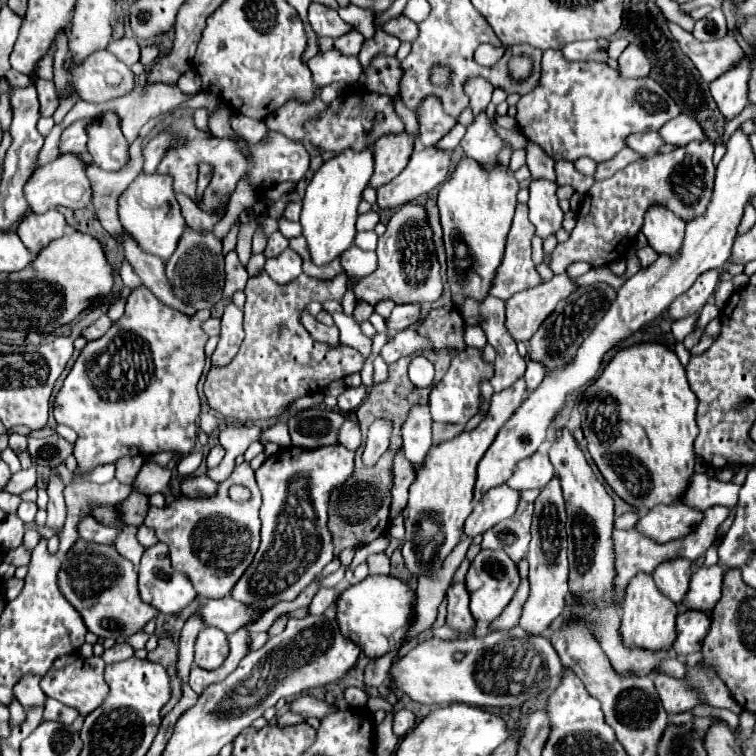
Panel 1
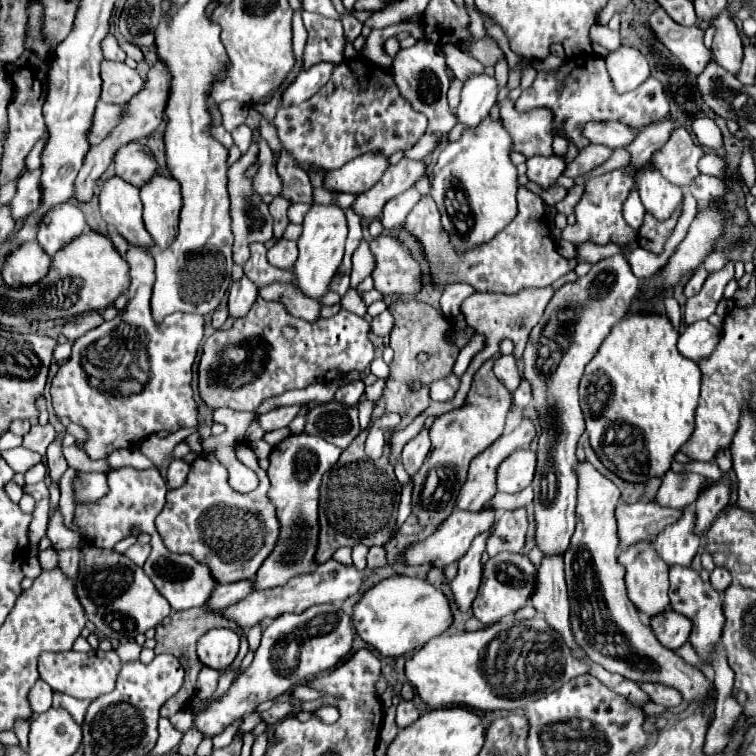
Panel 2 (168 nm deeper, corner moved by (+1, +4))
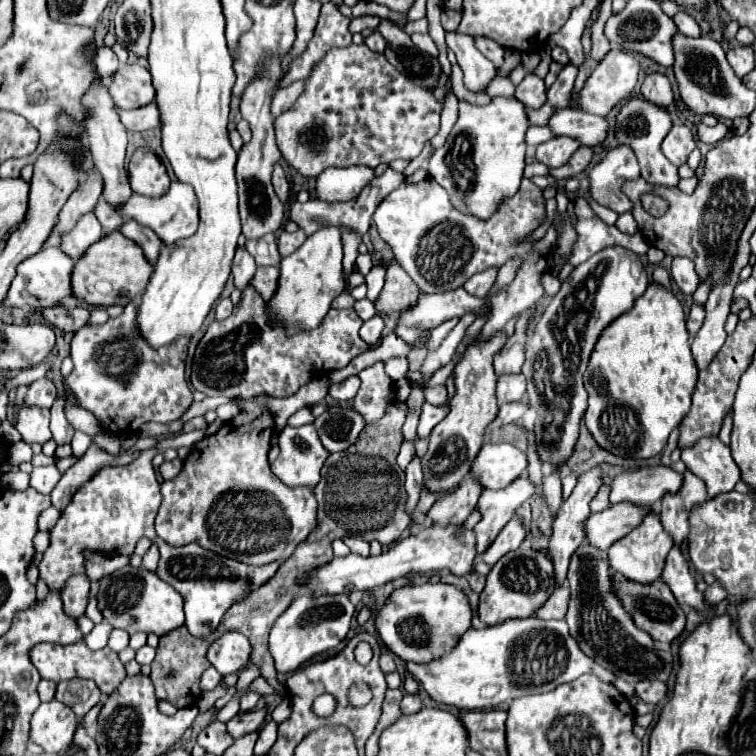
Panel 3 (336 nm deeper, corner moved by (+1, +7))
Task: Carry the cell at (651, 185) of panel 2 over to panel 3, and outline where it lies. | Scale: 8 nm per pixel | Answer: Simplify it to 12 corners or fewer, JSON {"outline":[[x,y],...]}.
{"outline":[[643,99],[625,101],[615,137],[633,147],[641,177],[677,187],[661,141],[673,121]]}

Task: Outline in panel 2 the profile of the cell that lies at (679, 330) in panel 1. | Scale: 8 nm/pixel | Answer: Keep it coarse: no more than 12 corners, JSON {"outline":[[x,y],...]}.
{"outline":[[733,262],[685,302],[685,324],[709,318],[733,278]]}

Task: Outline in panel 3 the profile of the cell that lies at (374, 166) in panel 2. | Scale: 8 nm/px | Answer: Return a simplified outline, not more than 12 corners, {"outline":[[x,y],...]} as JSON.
{"outline":[[367,165],[325,169],[315,183],[327,203],[355,199],[373,177]]}

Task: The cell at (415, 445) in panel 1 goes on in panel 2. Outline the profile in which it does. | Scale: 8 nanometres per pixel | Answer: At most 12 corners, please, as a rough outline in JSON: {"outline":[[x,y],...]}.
{"outline":[[429,432],[409,440],[401,460],[413,478],[429,452]]}

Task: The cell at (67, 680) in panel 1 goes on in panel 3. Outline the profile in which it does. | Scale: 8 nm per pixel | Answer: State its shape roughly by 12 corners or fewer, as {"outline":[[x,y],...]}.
{"outline":[[39,643],[31,661],[47,681],[91,679],[109,695],[125,677],[111,649]]}

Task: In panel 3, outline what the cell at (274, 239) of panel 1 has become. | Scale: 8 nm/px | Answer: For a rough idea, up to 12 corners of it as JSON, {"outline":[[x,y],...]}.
{"outline":[[277,163],[273,169],[273,187],[285,205],[289,199],[289,183]]}

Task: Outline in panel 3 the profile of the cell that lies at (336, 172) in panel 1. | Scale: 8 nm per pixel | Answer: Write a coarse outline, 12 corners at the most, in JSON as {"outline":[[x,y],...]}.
{"outline":[[327,225],[281,261],[267,301],[289,333],[317,327],[345,279]]}

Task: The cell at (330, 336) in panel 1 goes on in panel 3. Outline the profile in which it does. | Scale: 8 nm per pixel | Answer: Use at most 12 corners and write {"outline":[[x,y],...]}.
{"outline":[[259,267],[251,285],[269,301],[279,281],[277,267]]}

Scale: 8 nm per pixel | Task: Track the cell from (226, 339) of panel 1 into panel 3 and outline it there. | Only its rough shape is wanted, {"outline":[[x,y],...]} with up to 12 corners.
{"outline":[[245,249],[233,259],[233,281],[237,289],[251,285],[257,265]]}

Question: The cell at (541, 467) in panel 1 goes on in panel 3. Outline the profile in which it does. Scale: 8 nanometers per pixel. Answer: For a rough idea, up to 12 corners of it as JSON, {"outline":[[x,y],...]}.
{"outline":[[509,443],[483,445],[471,473],[505,489],[527,473]]}

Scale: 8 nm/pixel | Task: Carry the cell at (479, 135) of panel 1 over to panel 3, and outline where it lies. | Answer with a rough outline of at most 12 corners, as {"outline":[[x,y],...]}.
{"outline":[[447,33],[447,45],[463,69],[463,83],[483,93],[495,65],[473,45],[473,37]]}

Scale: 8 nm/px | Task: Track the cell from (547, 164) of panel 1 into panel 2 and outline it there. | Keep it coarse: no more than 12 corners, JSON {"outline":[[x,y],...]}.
{"outline":[[501,100],[513,148],[527,158],[551,156],[551,112],[519,112]]}

